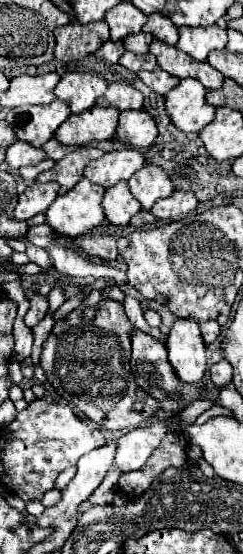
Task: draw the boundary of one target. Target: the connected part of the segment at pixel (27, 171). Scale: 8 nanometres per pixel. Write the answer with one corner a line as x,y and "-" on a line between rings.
46,158
46,160
42,160
42,162
36,164
36,166
24,166
24,168
20,168
20,176
22,176
26,182
34,182
38,174
50,170
52,166
54,166
54,160

